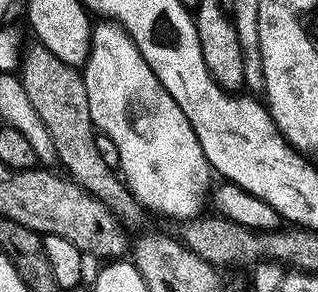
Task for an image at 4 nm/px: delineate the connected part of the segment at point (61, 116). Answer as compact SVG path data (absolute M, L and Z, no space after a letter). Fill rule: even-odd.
M32 42L31 45L31 48L28 46L22 52L22 62L17 74L23 82L25 97L29 97L29 105L37 109L41 125L49 129L49 138L53 140L58 166L74 179L77 185L81 185L90 195L101 200L124 224L132 225L131 223L139 219L141 205L117 174L116 168L105 165L105 161L97 153L97 128L89 113L89 97L85 93L85 81L80 68L70 67L39 42Z

